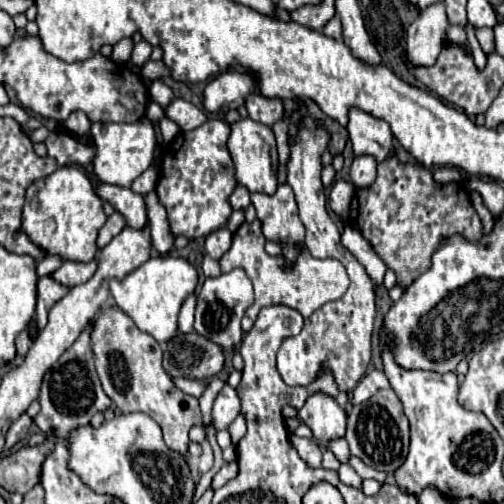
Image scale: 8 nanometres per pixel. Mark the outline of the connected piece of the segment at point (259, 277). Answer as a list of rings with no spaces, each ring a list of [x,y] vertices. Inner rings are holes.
[[[258,219],[254,223],[242,223],[240,229],[234,233],[234,241],[232,241],[232,247],[224,253],[224,257],[220,259],[220,269],[226,271],[226,267],[242,267],[248,275],[248,279],[252,281],[254,285],[254,303],[248,307],[244,319],[242,319],[242,329],[244,331],[250,331],[250,327],[254,325],[254,319],[258,315],[258,311],[262,307],[268,307],[268,305],[286,305],[286,307],[292,307],[296,311],[300,311],[300,315],[306,319],[310,317],[316,309],[320,309],[324,303],[328,301],[336,301],[338,297],[342,297],[350,285],[350,279],[348,279],[348,273],[344,269],[344,265],[336,259],[314,259],[308,249],[304,247],[298,261],[296,261],[296,267],[290,269],[290,271],[284,271],[284,259],[278,255],[278,257],[270,257],[266,251],[264,251],[264,235],[260,231],[260,223]]]

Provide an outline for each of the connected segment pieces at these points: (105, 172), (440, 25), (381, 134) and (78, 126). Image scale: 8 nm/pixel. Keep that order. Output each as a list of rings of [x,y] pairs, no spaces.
[[[142,117],[136,123],[94,123],[92,141],[96,147],[94,173],[102,183],[130,187],[132,181],[152,165],[156,133],[146,117]]]
[[[442,1],[422,9],[406,31],[408,59],[414,65],[434,65],[448,37],[446,5]]]
[[[350,109],[350,121],[346,125],[352,141],[354,155],[372,155],[376,161],[384,161],[392,149],[392,133],[386,121],[362,113],[362,109]]]
[[[82,111],[70,113],[70,117],[66,119],[64,125],[66,125],[72,133],[76,133],[76,135],[86,135],[86,133],[90,131],[90,119],[88,119]]]

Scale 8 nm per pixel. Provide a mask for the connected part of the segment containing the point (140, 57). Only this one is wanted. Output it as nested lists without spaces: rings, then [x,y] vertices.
[[[140,41],[140,43],[134,47],[134,51],[132,51],[132,63],[138,65],[138,67],[142,67],[142,65],[148,61],[150,53],[152,53],[152,45],[146,43],[146,41]]]

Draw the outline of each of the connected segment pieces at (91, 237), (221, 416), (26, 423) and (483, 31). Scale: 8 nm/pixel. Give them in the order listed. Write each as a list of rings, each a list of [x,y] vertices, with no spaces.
[[[58,167],[52,175],[38,179],[26,191],[22,227],[28,237],[50,255],[62,255],[68,261],[92,261],[96,257],[96,235],[106,223],[102,199],[80,167]]]
[[[228,383],[222,387],[222,391],[218,393],[218,397],[214,399],[214,407],[212,407],[212,423],[214,427],[220,429],[228,429],[228,425],[236,419],[236,415],[240,413],[240,399],[234,387],[230,387]]]
[[[22,413],[22,415],[12,423],[12,427],[10,427],[8,435],[6,435],[6,449],[8,449],[8,451],[10,451],[16,443],[20,443],[20,441],[26,439],[28,429],[30,429],[30,423],[32,423],[32,419],[30,419],[26,413]]]
[[[477,28],[476,37],[486,55],[494,51],[494,32],[492,28]]]

